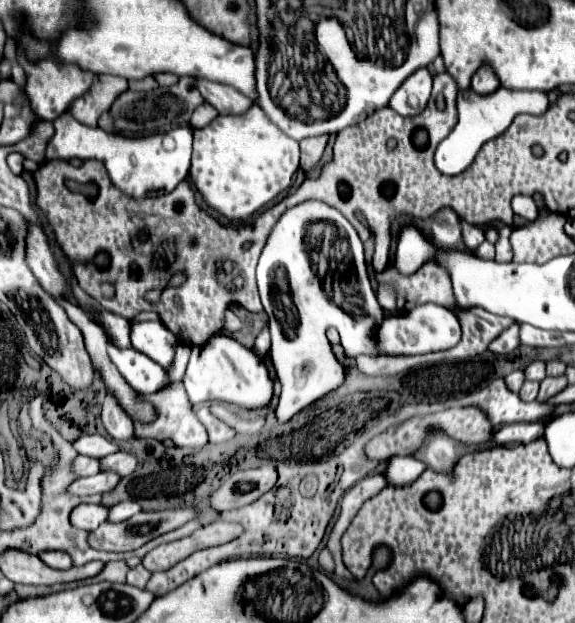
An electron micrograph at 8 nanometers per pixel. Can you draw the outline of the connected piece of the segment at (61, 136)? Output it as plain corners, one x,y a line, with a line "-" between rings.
63,113
53,121
55,135
47,147
47,159
97,159
103,161
113,185
119,185
131,197
163,195
169,193
189,175
191,139
193,129
179,127
171,133
151,135
141,139
129,139
115,133
105,133
99,127
87,127
73,119
71,113

